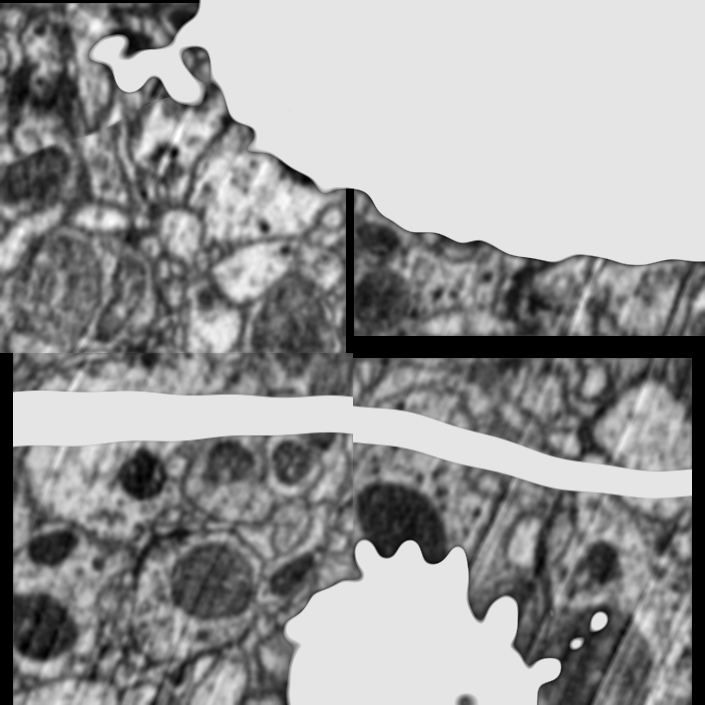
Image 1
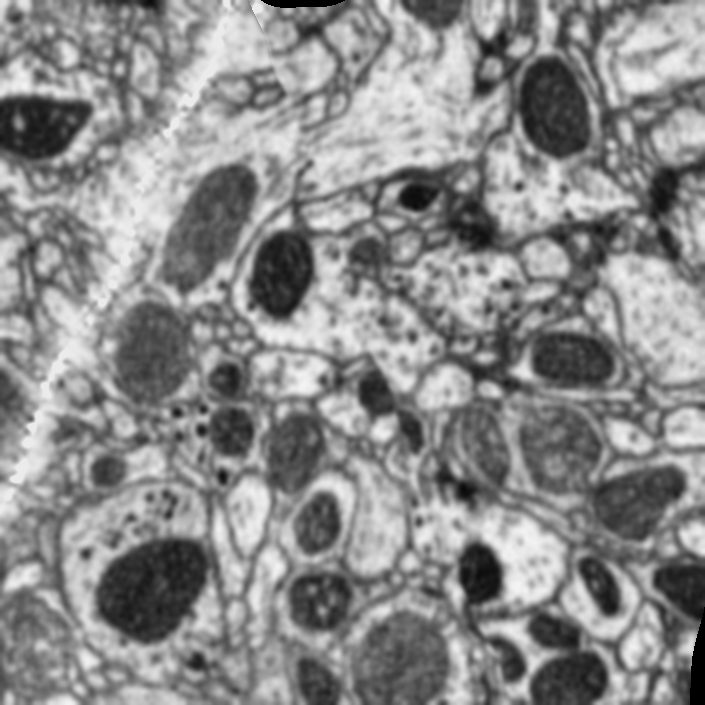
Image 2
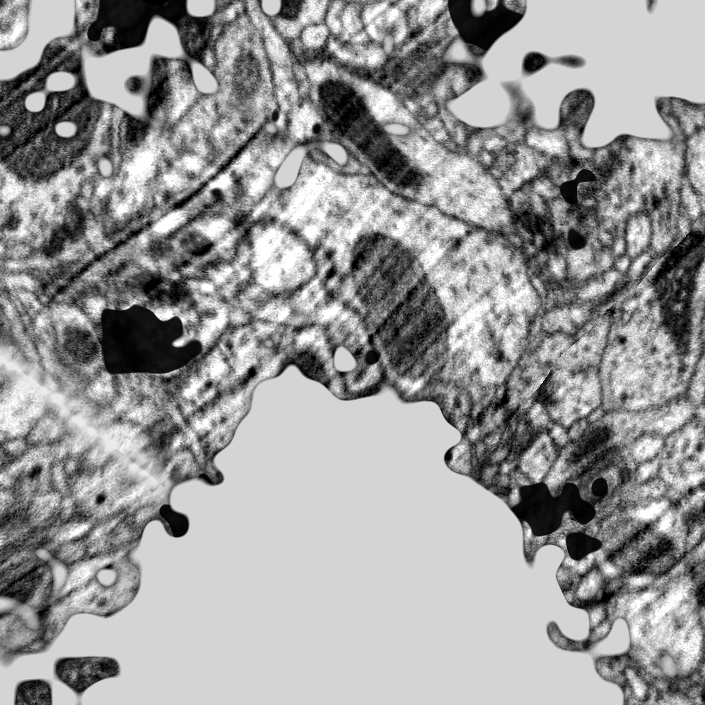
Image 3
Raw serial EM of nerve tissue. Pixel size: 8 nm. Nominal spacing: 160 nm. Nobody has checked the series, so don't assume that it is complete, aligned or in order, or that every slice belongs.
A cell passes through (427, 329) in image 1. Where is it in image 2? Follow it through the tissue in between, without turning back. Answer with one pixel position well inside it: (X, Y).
(105, 472)

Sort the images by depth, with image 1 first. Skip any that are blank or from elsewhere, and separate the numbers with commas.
1, 2, 3

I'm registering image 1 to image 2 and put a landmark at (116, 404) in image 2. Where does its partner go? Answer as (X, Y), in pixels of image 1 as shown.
(511, 265)

